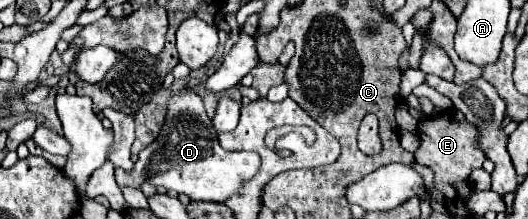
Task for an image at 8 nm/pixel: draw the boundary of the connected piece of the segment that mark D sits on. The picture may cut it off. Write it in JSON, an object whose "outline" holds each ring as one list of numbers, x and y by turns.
{"outline":[[183,89,169,97,165,123,159,131,159,137,139,153,135,169,131,173,115,169,115,177,119,187,139,187,143,181,149,181,155,187,185,193,193,201,223,203,229,199,229,195,233,195,233,191,241,187,243,181,251,179,257,169,257,153,233,153,225,151,219,145,217,131,213,129,213,121,205,113,201,97,191,89]]}

